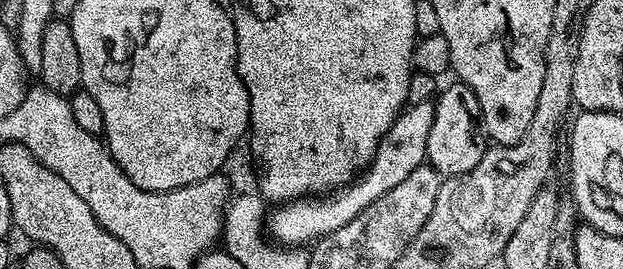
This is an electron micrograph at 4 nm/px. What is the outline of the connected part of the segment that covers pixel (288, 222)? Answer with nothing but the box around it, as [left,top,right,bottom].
[266,100,435,246]

